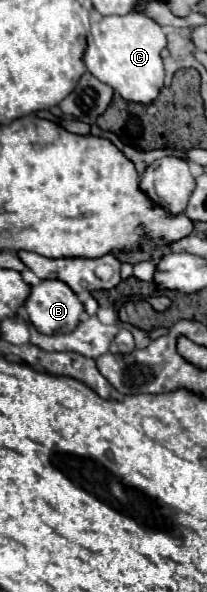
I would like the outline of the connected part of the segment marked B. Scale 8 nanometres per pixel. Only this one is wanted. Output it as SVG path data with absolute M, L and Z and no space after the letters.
M43 280L39 286L33 286L25 310L39 332L67 334L77 328L83 304L65 282Z

